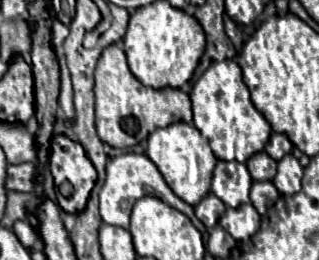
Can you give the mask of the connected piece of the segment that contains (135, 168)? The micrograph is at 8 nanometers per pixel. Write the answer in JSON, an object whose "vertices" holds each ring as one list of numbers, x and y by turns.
{"vertices":[[125,153,125,155,119,155,119,157,113,157,107,161,107,179,105,179,105,185,99,193,99,213,103,217,105,223,109,225,117,225,117,227,123,227,127,229,129,227,129,215,131,215,131,207,137,199,141,197,157,197,161,201,165,201,167,205,179,209,181,213,187,215,194,226,198,228,203,234,204,244,208,240,208,232,204,225,199,221,195,215,194,207,187,205,185,201,181,201,165,183,163,175,159,173,159,169,155,167,155,163,147,157,147,155,139,155,139,153]]}

